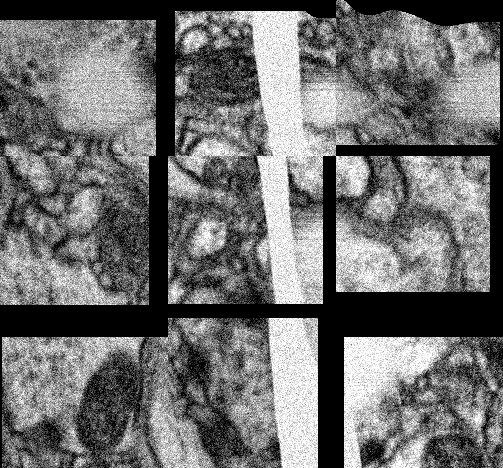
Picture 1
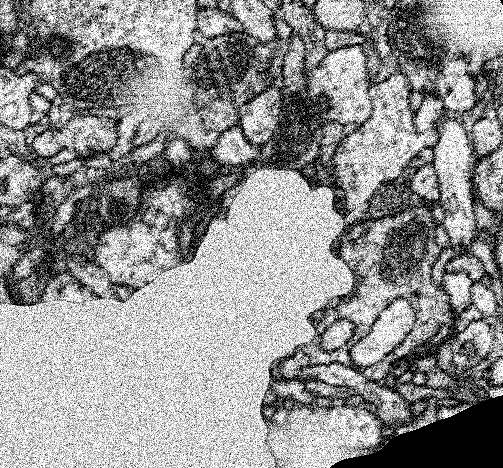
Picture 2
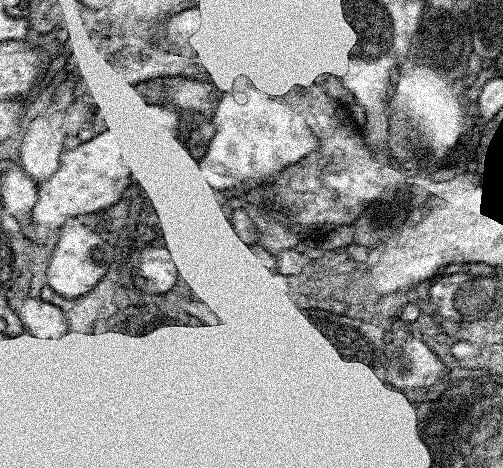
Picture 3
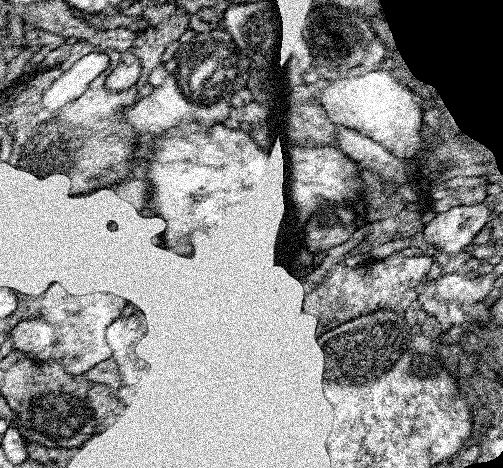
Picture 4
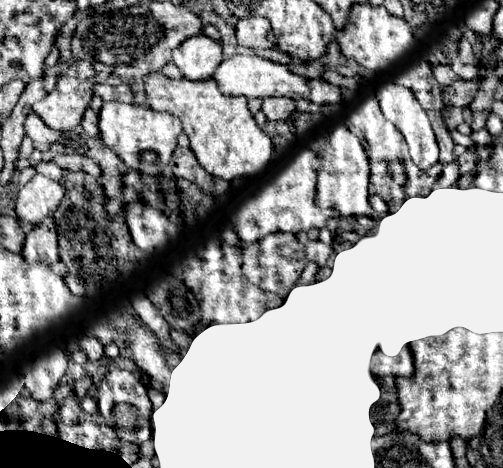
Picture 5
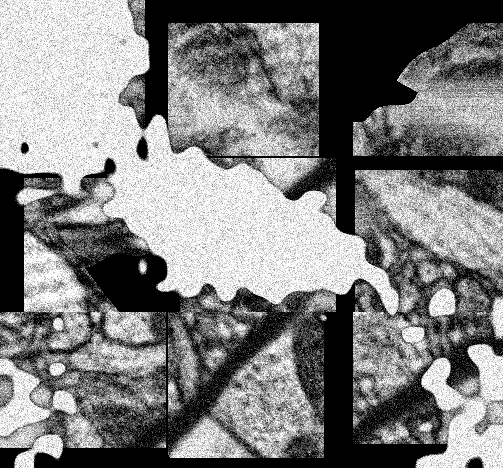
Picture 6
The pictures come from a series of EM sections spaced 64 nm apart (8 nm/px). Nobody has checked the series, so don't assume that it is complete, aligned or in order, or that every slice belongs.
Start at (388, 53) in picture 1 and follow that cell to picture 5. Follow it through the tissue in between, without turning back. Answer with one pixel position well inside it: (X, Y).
(257, 34)

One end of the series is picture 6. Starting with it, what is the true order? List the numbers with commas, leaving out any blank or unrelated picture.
6, 1, 3, 5, 2, 4

